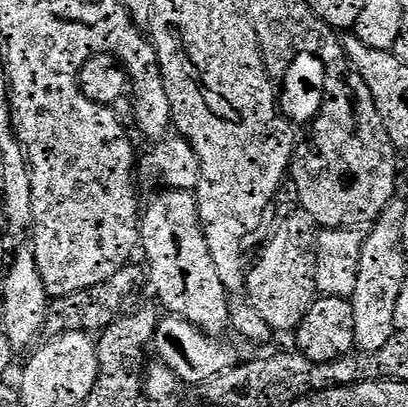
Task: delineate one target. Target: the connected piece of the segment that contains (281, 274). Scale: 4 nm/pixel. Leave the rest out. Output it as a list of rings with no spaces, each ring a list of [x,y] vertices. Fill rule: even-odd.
[[[295,209],[274,231],[266,248],[246,273],[245,298],[268,321],[271,332],[293,332],[304,321],[308,309],[319,298],[316,285],[316,253],[318,232],[316,218],[303,209]]]

